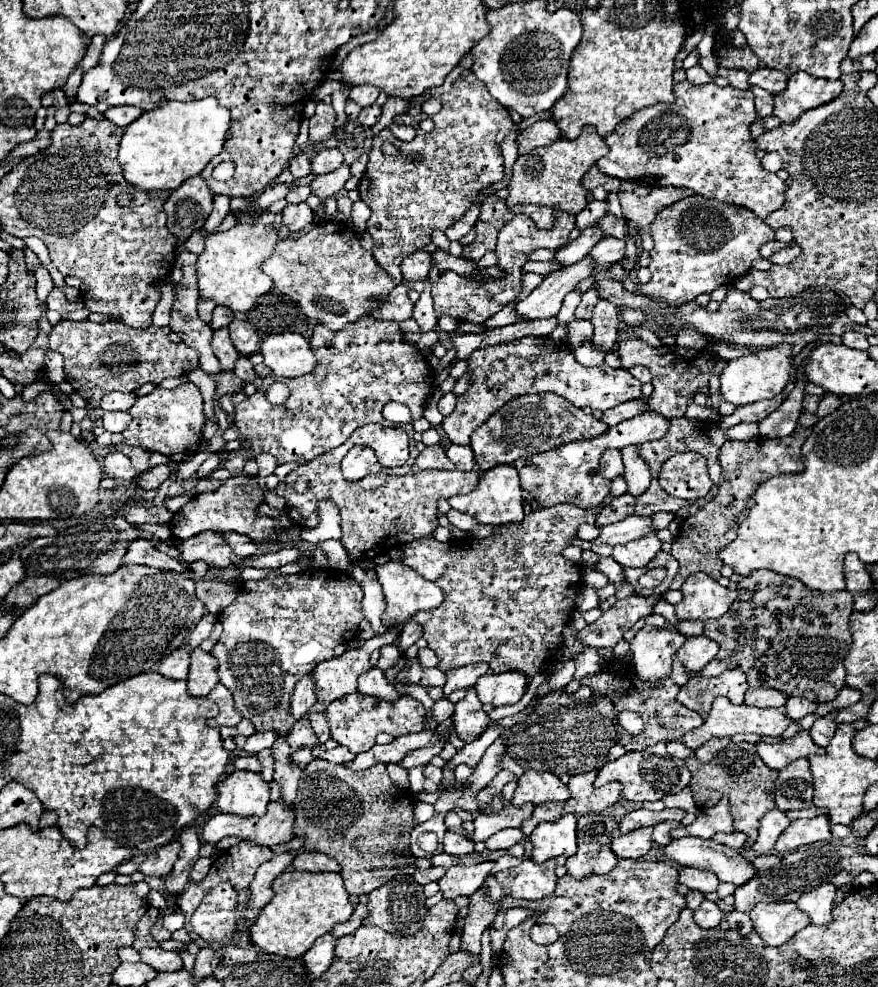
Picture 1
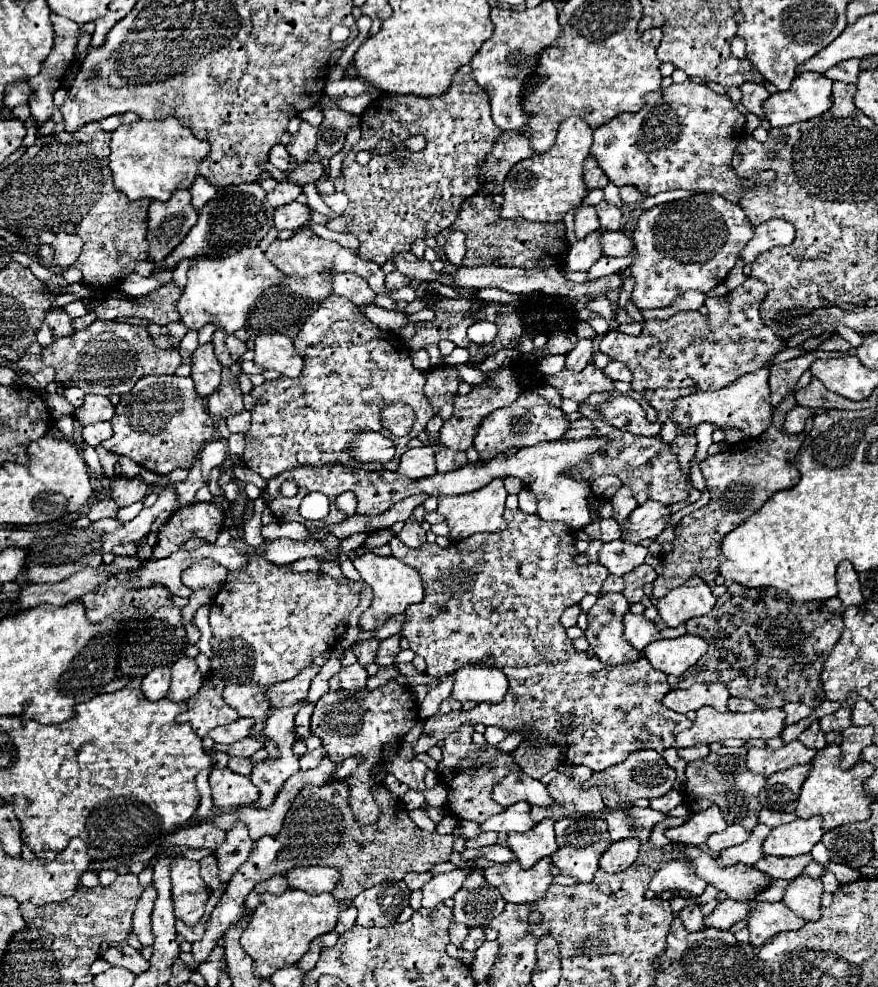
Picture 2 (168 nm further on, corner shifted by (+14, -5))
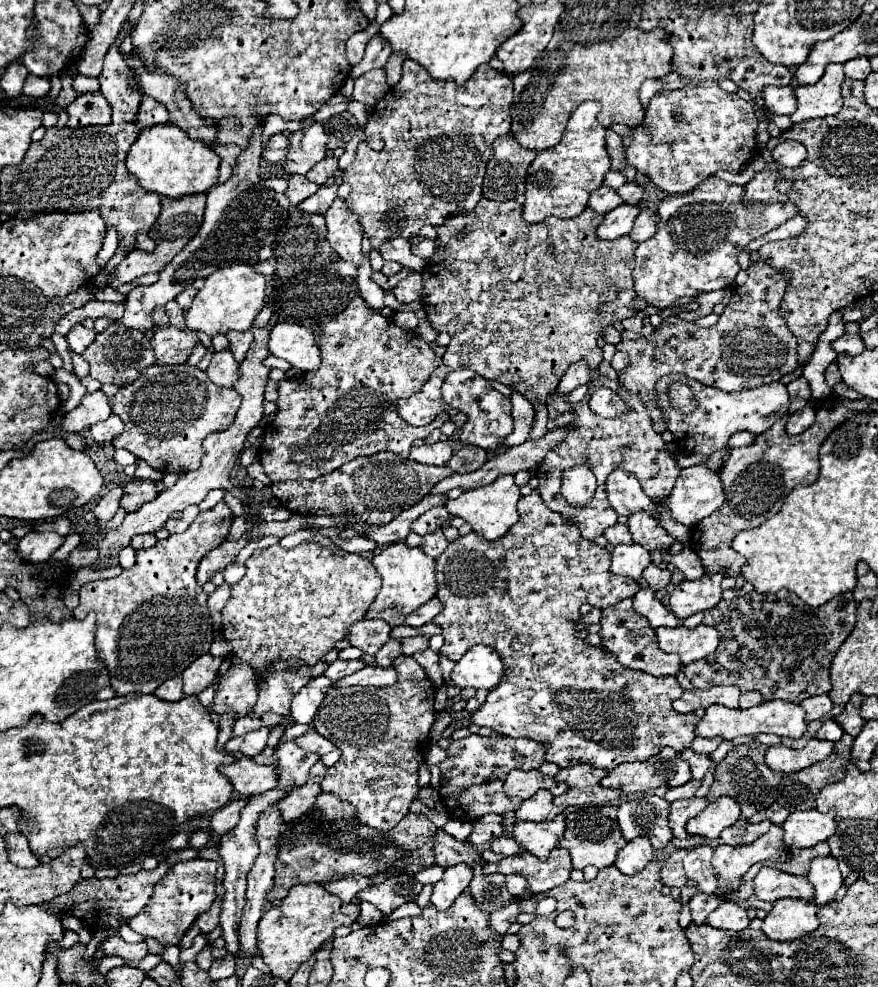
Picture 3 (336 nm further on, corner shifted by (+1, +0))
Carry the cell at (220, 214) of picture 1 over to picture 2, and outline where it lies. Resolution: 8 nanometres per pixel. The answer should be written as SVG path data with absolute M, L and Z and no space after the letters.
M197 177L195 179L195 183L191 185L191 195L193 195L193 207L195 207L195 211L199 213L203 207L205 207L205 203L209 203L213 197L215 197L215 193L217 191L213 191L213 187L209 187L207 183L205 183L205 179L201 179L201 177Z

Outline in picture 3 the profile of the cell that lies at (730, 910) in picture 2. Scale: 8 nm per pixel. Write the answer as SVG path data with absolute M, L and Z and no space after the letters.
M722 902L714 912L710 912L710 916L706 918L706 924L712 928L738 932L738 930L746 928L750 922L748 922L748 912L742 910L738 904Z

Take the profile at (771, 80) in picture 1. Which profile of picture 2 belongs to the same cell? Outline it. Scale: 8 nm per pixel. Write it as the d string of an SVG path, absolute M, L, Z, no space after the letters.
M743 83L743 105L749 113L755 113L757 117L763 117L763 101L769 97L769 91L759 83Z

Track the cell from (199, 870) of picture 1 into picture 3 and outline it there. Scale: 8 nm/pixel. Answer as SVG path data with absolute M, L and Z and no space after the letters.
M194 858L188 862L174 864L166 876L154 886L154 894L150 902L142 908L142 912L128 920L128 926L144 938L154 938L164 946L178 944L186 930L194 924L194 920L210 908L216 898L216 862Z

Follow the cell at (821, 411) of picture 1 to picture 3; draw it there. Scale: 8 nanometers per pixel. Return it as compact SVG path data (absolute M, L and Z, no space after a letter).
M804 406L802 410L794 412L788 418L788 422L786 422L786 434L790 434L790 436L802 434L812 422L814 422L814 408L812 406Z

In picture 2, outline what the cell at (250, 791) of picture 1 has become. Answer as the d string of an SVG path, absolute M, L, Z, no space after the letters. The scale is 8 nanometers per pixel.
M229 769L213 771L209 777L209 785L213 791L213 807L217 809L251 805L259 799L259 791L251 783L251 779Z

